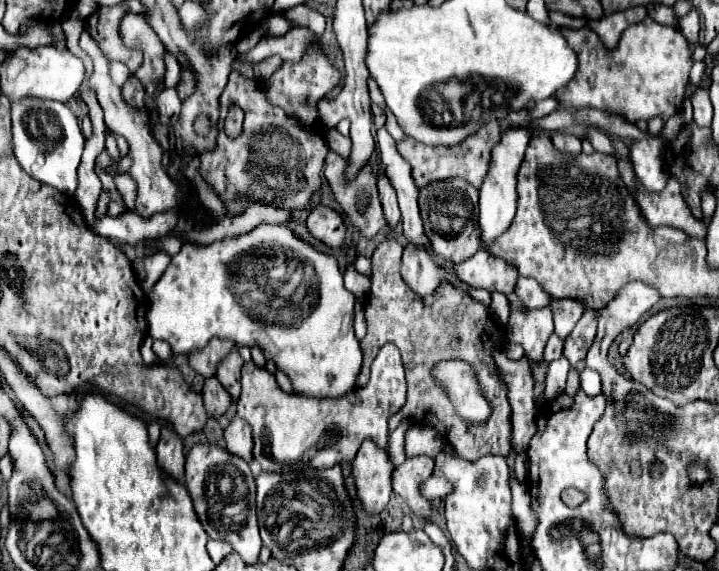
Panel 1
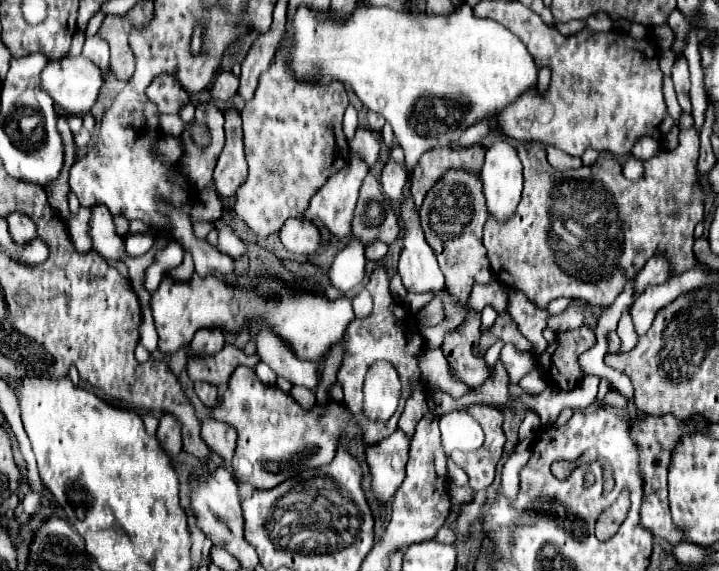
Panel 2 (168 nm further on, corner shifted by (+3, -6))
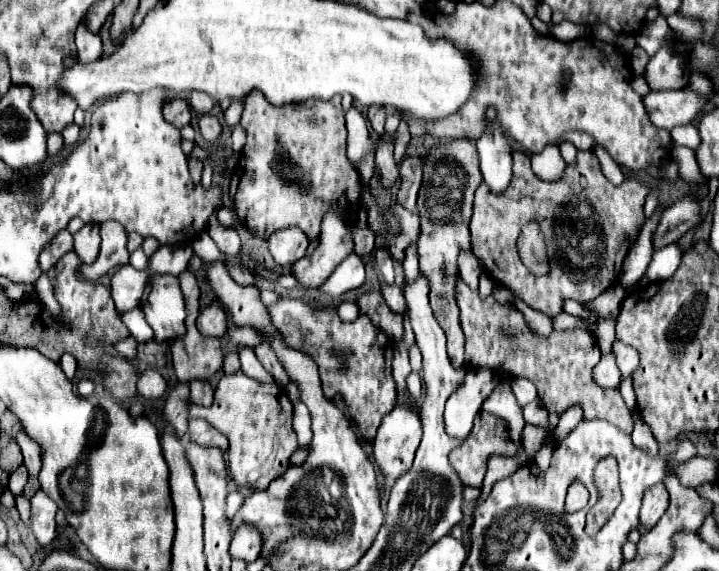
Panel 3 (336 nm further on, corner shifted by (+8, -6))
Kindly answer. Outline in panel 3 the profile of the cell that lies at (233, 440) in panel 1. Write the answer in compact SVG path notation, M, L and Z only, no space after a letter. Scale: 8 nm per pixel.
M190 419L188 435L194 443L198 443L202 447L222 447L222 449L226 449L226 437L220 431L216 431L204 419Z

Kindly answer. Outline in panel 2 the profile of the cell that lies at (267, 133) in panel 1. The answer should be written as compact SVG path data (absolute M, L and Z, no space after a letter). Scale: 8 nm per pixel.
M235 107L225 111L227 117L227 151L221 151L213 171L213 181L221 197L233 197L247 179L247 165L241 147L241 115Z

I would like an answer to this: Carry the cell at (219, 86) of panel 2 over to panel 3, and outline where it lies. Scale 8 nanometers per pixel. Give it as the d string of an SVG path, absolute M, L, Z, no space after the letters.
M190 93L190 107L196 111L196 113L210 113L210 109L216 105L214 99L210 99L206 93Z

